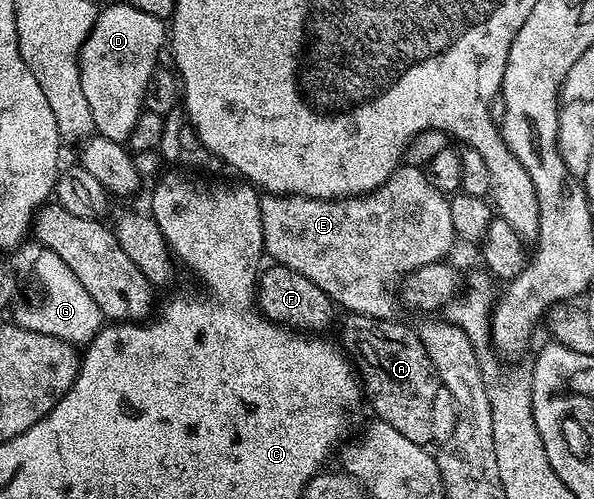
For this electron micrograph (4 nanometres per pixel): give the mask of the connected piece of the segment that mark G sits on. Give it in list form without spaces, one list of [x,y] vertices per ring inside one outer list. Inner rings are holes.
[[[46,249],[39,251],[34,262],[34,276],[42,287],[42,297],[38,304],[26,304],[18,312],[16,323],[20,328],[27,328],[36,334],[51,336],[75,346],[85,346],[101,333],[104,317],[100,306],[92,299],[92,294],[80,286],[80,278],[60,262],[60,256]]]

